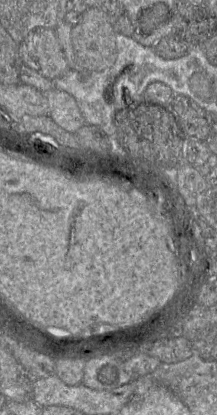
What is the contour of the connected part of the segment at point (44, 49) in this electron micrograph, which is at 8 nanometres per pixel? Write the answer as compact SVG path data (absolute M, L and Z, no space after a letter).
M38 27L19 44L21 63L49 80L62 77L69 65L52 28Z

